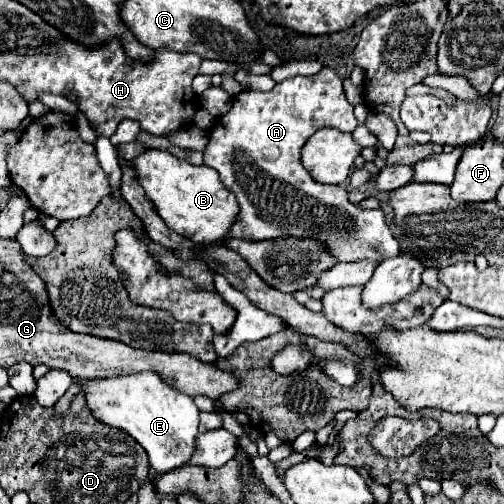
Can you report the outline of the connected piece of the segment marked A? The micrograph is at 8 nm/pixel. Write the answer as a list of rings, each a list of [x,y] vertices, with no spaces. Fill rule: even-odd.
[[[324,68],[314,76],[294,76],[276,84],[270,92],[242,90],[232,112],[220,116],[210,132],[210,142],[204,150],[204,164],[220,174],[220,180],[228,190],[232,190],[240,204],[240,216],[232,226],[232,236],[242,240],[272,240],[276,236],[316,236],[316,240],[328,244],[340,262],[354,262],[360,258],[370,258],[382,262],[388,256],[400,252],[398,240],[394,238],[386,216],[382,210],[362,210],[348,200],[348,192],[342,186],[330,186],[316,182],[310,172],[300,162],[300,150],[306,140],[320,128],[340,128],[344,132],[354,132],[358,126],[354,118],[354,106],[346,100],[342,90],[342,78]]]

